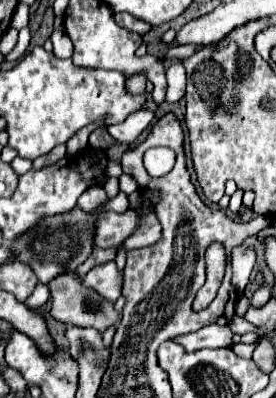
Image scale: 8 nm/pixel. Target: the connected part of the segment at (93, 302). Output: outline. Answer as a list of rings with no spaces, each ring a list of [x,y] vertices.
[[[65,271],[51,279],[49,283],[51,289],[51,315],[57,321],[63,321],[67,325],[77,325],[77,327],[95,327],[99,331],[105,331],[109,327],[115,327],[121,319],[121,315],[115,311],[113,303],[103,299],[95,289],[89,289],[83,285],[83,279],[75,271]]]

